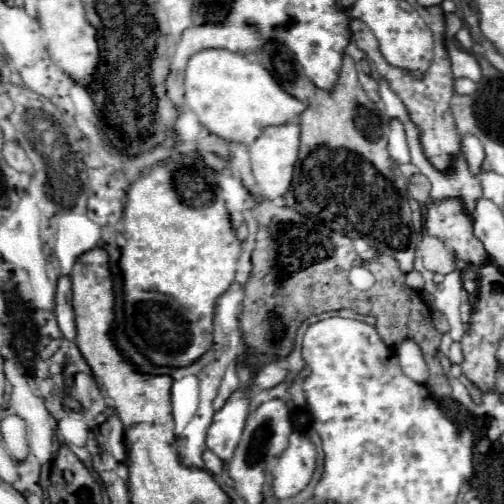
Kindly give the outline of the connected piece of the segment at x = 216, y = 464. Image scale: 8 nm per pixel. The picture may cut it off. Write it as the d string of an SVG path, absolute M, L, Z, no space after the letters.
M210 449L204 451L202 459L204 459L204 465L206 465L206 471L210 471L212 475L220 475L224 471L224 463Z

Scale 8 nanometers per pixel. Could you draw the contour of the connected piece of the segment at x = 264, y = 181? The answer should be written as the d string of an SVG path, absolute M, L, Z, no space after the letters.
M300 117L296 121L288 121L288 125L282 127L266 127L262 135L250 145L250 165L252 173L258 185L258 191L266 199L276 199L282 197L290 183L292 183L292 173L294 165L298 165L300 159L299 145L302 127L300 127Z

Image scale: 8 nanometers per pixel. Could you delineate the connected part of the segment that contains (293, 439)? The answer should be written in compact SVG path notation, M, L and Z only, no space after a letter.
M294 431L290 435L288 449L278 457L272 471L272 491L278 499L288 499L298 495L310 481L316 469L316 447L302 433Z

